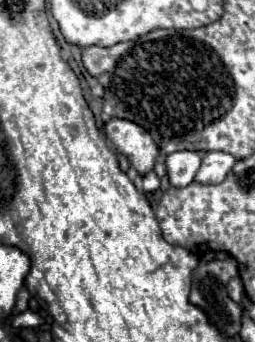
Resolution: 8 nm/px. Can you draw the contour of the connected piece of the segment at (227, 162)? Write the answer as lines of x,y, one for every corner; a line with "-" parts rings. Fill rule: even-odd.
220,151
206,153
202,157
202,165
200,165
194,181
202,183
202,185
220,183
232,171
234,163
236,163
236,159
232,155
228,155
228,153
220,153

